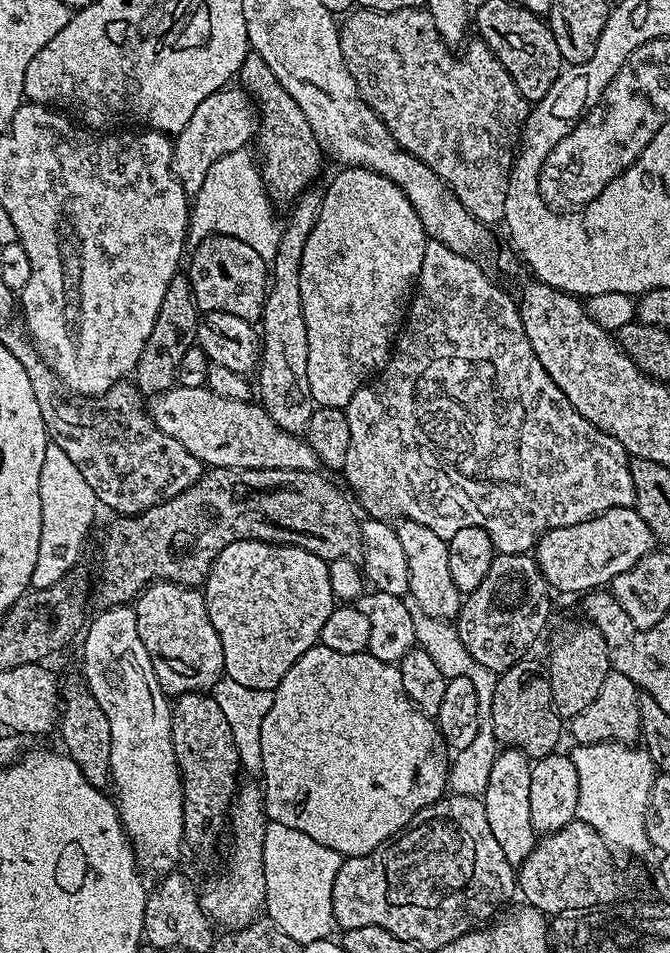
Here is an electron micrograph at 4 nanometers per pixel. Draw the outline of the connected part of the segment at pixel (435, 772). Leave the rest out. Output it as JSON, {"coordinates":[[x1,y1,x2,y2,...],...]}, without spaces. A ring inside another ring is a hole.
{"coordinates":[[321,643,306,650,306,654,302,654,302,658,298,658,298,662,290,666,286,678,282,678,280,685,272,692,270,714,262,718,262,791,265,817,271,823,290,826,294,830,302,830,302,834,310,834,314,842,330,846,330,850,334,850,341,858,370,854,379,844,386,843,397,832,404,831,419,817,422,809,428,808,445,795,449,767,450,749,445,744,440,729,436,727,435,719,421,712,402,690,399,667,373,660,367,650,358,654,338,654,338,650,330,650]]}

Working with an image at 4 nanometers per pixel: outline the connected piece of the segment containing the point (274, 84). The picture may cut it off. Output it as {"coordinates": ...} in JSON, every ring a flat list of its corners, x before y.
{"coordinates":[[250,50,236,76,239,85,257,107,256,152,264,186,275,203,293,203,316,182,324,159,323,148,314,137,302,108,286,93,286,88,278,82,273,70,266,65,260,54]]}

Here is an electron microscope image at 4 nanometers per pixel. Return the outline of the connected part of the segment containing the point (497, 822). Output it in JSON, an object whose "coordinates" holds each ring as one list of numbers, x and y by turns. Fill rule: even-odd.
{"coordinates":[[504,748,497,751,494,766,490,766,490,778,486,782,486,790,482,793,486,822,490,822,490,831,498,846,502,846,502,854,513,862,525,860,536,849,538,833,530,822,530,774,532,764,529,757,517,748]]}

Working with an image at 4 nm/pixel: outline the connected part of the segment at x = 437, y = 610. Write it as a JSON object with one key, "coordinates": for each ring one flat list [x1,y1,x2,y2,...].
{"coordinates":[[401,519,395,525,395,530,398,534,398,542,402,542,402,550,405,551,408,559,410,599,418,602,418,606,422,606,422,611,425,614,430,614,430,618,455,621,460,614,462,593,450,572,447,539,413,520]]}

